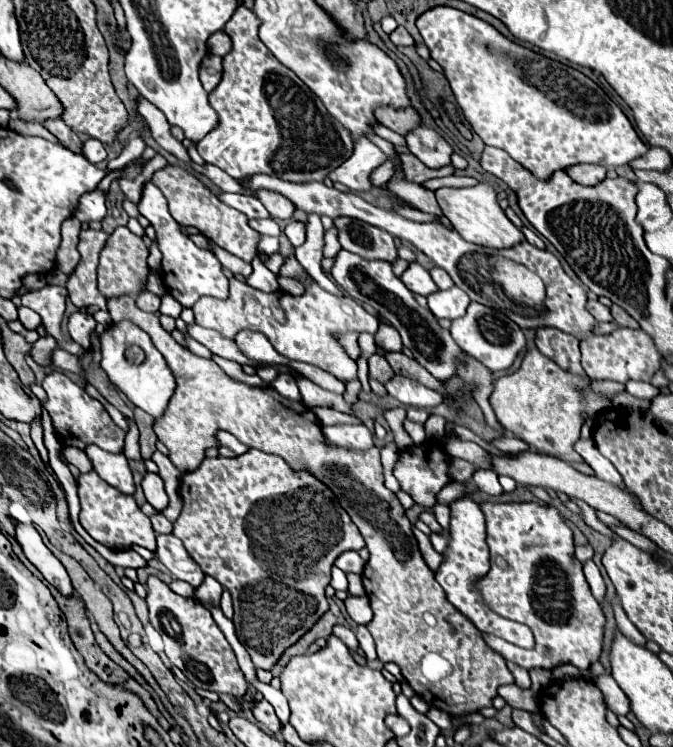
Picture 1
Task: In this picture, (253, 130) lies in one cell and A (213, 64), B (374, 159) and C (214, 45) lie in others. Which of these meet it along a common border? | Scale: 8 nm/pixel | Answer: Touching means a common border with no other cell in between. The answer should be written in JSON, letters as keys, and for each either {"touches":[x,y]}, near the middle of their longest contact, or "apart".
{"A":{"touches":[221,75]},"B":{"touches":[343,161]},"C":{"touches":[230,42]}}

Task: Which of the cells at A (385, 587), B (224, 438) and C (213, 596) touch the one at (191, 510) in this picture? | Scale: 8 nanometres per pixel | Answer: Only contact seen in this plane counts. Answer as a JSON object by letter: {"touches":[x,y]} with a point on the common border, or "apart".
{"A":{"touches":[321,482]},"B":{"touches":[243,453]},"C":{"touches":[215,579]}}

